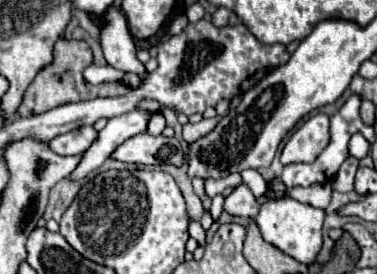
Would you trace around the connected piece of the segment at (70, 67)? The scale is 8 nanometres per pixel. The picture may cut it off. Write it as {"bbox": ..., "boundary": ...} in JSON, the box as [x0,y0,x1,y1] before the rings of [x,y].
{"bbox":[18,37,128,117],"boundary":[[[60,37],[54,45],[54,61],[44,67],[36,79],[30,83],[26,89],[24,101],[18,109],[20,117],[32,117],[46,113],[58,105],[72,103],[72,101],[86,101],[86,99],[96,99],[96,97],[118,97],[128,93],[128,87],[124,83],[100,83],[100,85],[90,85],[82,77],[82,69],[92,65],[92,49],[88,47],[86,41],[76,41],[76,39],[64,39]]]}

